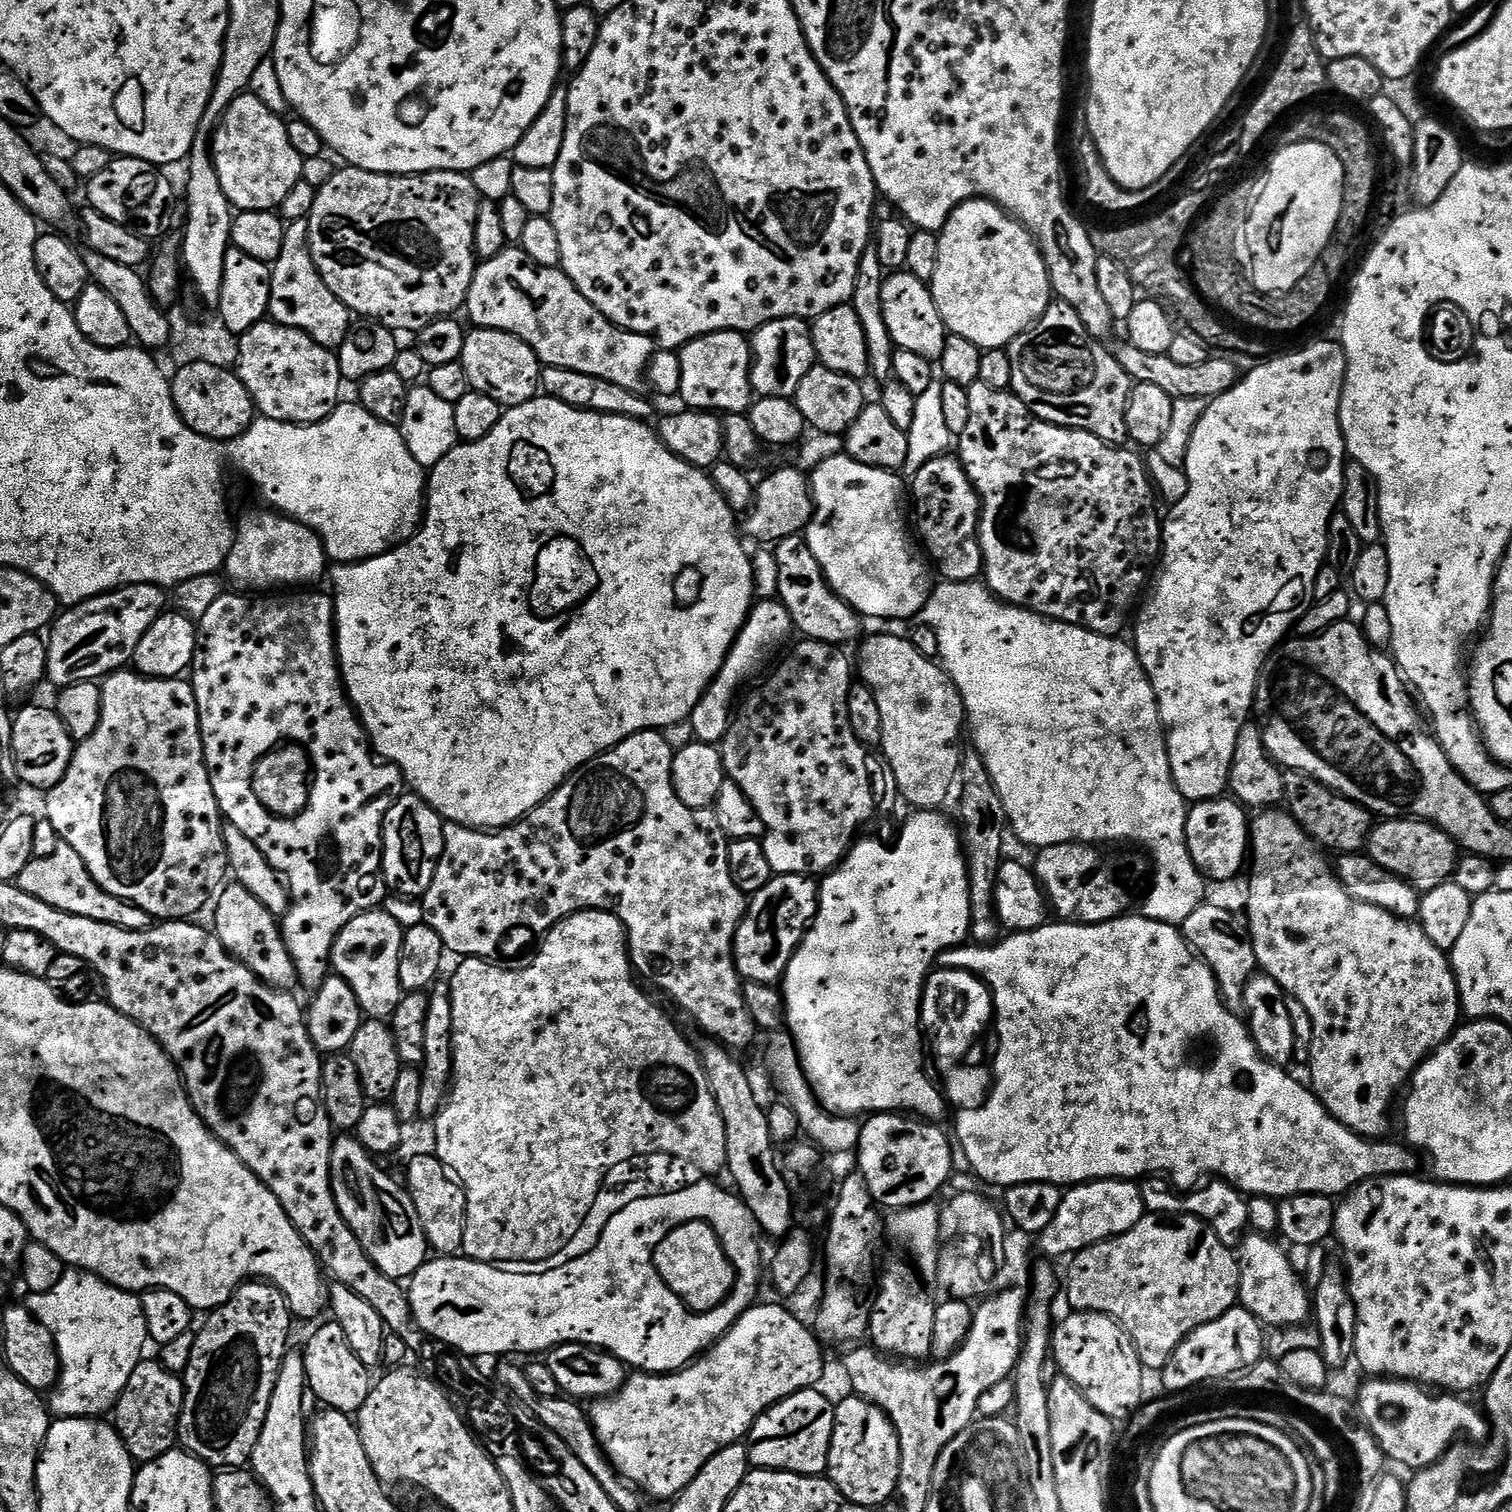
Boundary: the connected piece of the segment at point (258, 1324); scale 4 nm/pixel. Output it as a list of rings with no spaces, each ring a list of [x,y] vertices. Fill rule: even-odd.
[[[245,1282],[205,1320],[196,1332],[194,1350],[182,1374],[184,1405],[178,1440],[213,1470],[240,1470],[258,1446],[270,1394],[274,1394],[280,1367],[290,1350],[288,1331],[294,1317],[288,1300],[274,1285]]]

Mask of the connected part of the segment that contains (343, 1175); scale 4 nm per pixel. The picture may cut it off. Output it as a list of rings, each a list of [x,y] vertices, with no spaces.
[[[340,1134],[332,1141],[330,1154],[330,1174],[332,1175],[332,1189],[334,1198],[338,1202],[338,1210],[342,1218],[354,1230],[358,1242],[366,1250],[366,1254],[378,1266],[378,1270],[392,1280],[407,1281],[429,1259],[430,1249],[428,1239],[422,1230],[422,1222],[418,1218],[418,1210],[414,1210],[412,1195],[403,1183],[391,1180],[376,1164],[372,1153],[367,1152],[360,1141],[352,1134]]]

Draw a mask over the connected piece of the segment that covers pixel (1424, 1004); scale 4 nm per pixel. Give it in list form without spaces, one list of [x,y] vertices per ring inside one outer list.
[[[1260,810],[1251,817],[1250,820],[1250,872],[1256,876],[1252,876],[1248,880],[1248,920],[1246,919],[1246,927],[1248,935],[1252,938],[1252,945],[1254,946],[1254,954],[1256,955],[1257,965],[1262,969],[1263,975],[1274,978],[1274,982],[1278,982],[1284,987],[1284,991],[1289,996],[1298,998],[1298,1002],[1302,1002],[1302,1006],[1306,1006],[1307,1012],[1312,1019],[1312,1025],[1314,1026],[1314,1038],[1312,1039],[1312,1049],[1310,1050],[1310,1069],[1312,1068],[1312,1080],[1310,1079],[1310,1087],[1313,1092],[1316,1093],[1317,1098],[1324,1103],[1324,1109],[1326,1109],[1331,1116],[1336,1119],[1340,1124],[1345,1124],[1351,1132],[1357,1132],[1359,1136],[1365,1138],[1380,1138],[1384,1131],[1388,1128],[1388,1107],[1392,1104],[1392,1099],[1396,1096],[1396,1091],[1400,1087],[1407,1085],[1411,1081],[1412,1073],[1415,1072],[1418,1065],[1425,1060],[1426,1057],[1431,1056],[1441,1044],[1445,1044],[1449,1038],[1451,1038],[1453,1032],[1460,1027],[1462,1023],[1462,1009],[1460,1007],[1460,991],[1458,990],[1458,982],[1456,981],[1456,975],[1452,972],[1452,962],[1449,953],[1444,952],[1438,946],[1434,946],[1434,942],[1430,942],[1430,938],[1426,938],[1424,929],[1420,927],[1419,923],[1412,920],[1403,920],[1401,916],[1395,916],[1390,914],[1386,910],[1382,910],[1378,906],[1370,906],[1366,902],[1361,900],[1355,900],[1350,893],[1342,886],[1342,882],[1337,878],[1331,863],[1327,864],[1323,860],[1321,849],[1318,847],[1315,840],[1311,836],[1307,836],[1302,830],[1302,826],[1292,816],[1291,812],[1287,810]]]

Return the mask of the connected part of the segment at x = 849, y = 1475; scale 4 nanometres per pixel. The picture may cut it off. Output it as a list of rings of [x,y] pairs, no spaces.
[[[848,1394],[844,1401],[836,1404],[836,1425],[828,1455],[827,1479],[831,1480],[832,1485],[850,1502],[854,1502],[866,1510],[872,1510],[896,1496],[899,1469],[900,1443],[890,1418],[869,1400],[864,1400],[855,1394]]]

